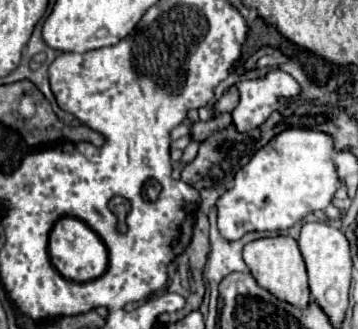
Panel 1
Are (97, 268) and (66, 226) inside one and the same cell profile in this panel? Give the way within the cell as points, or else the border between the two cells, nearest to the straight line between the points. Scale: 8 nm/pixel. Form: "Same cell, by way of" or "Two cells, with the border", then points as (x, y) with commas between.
Same cell, by way of (90, 236)

